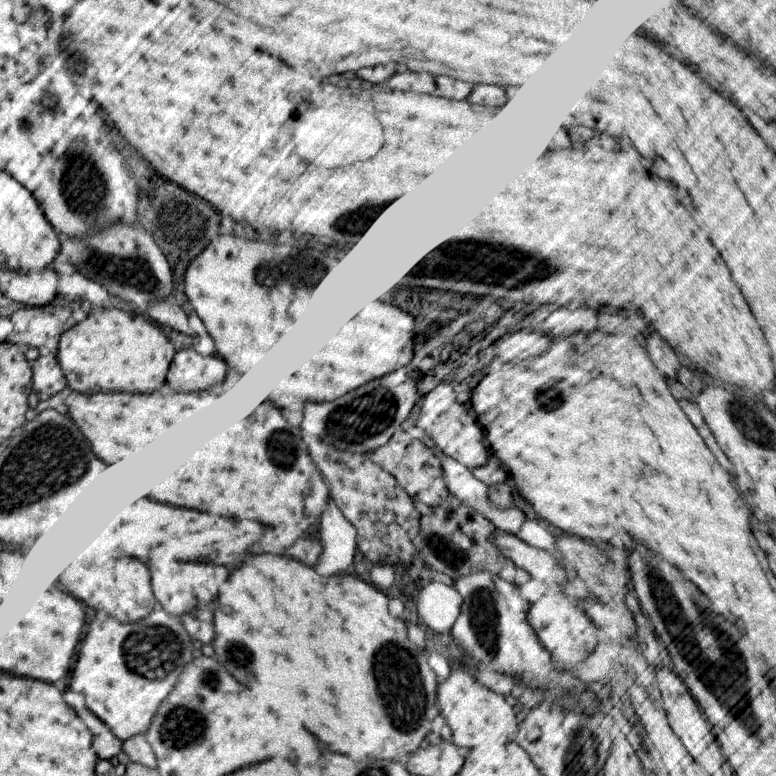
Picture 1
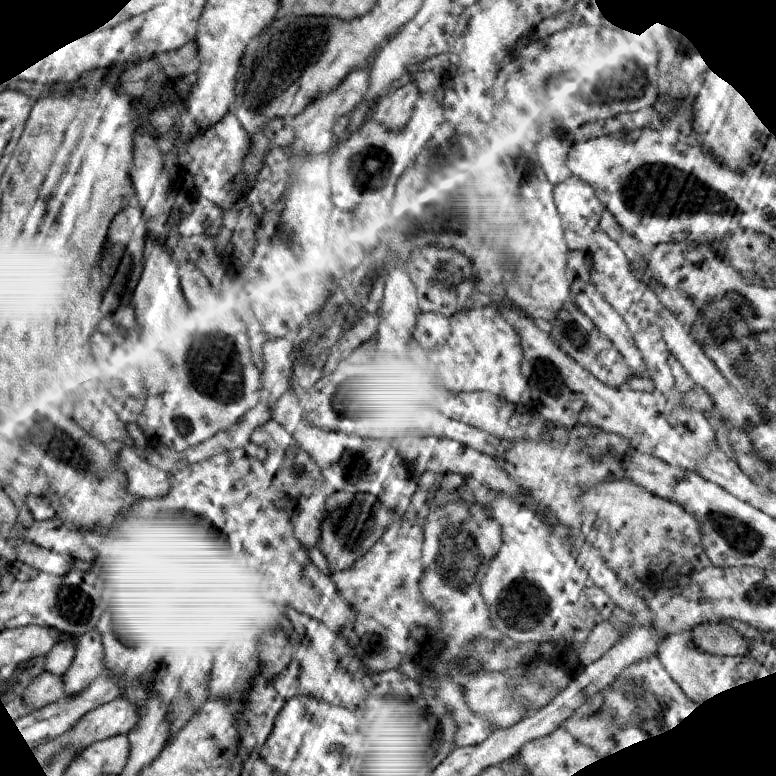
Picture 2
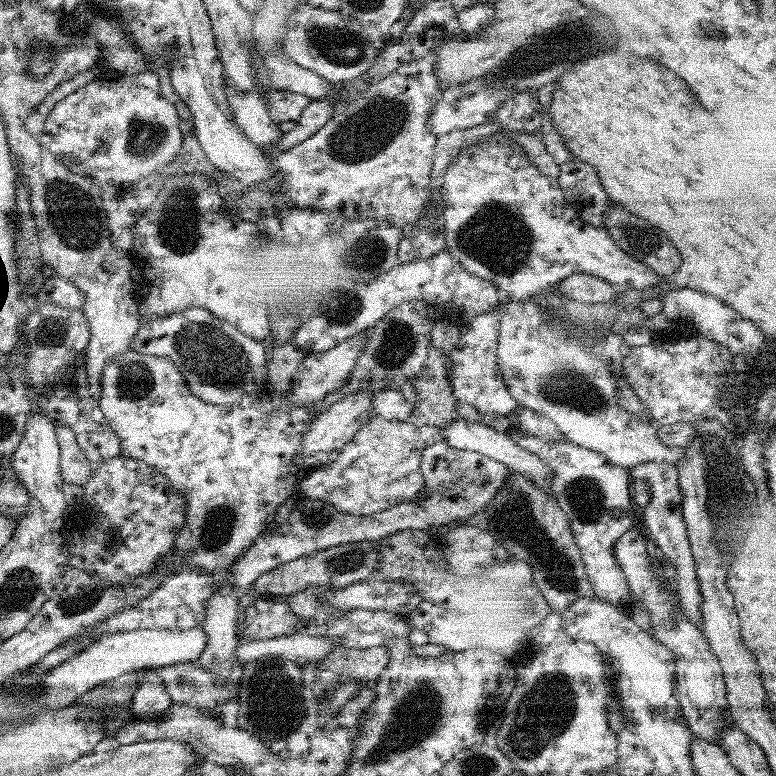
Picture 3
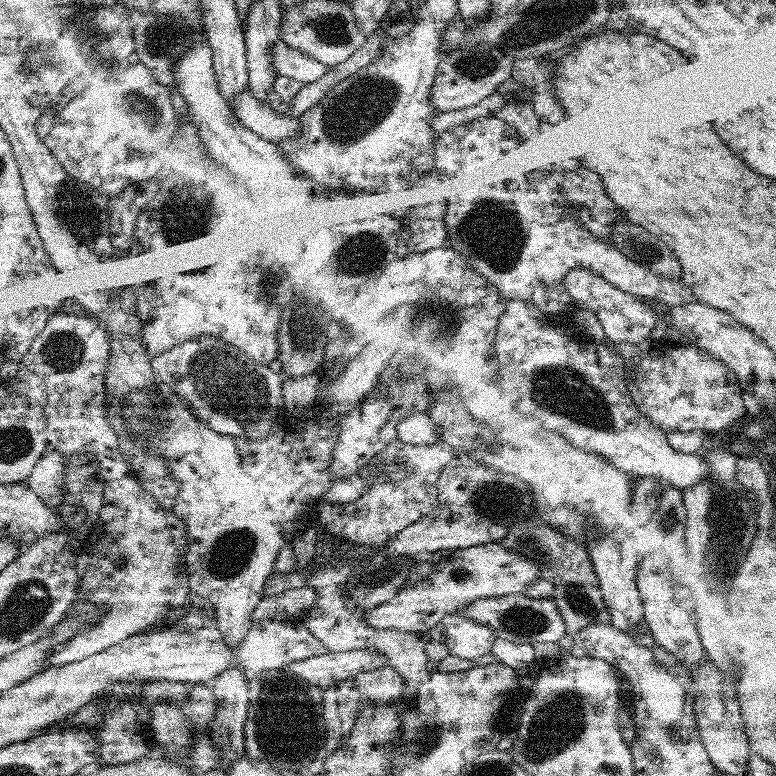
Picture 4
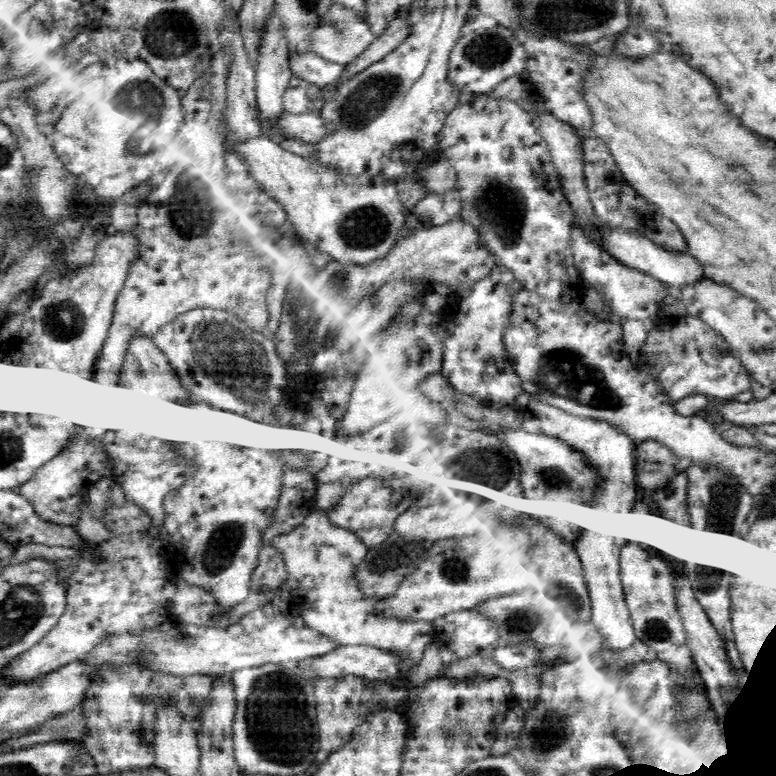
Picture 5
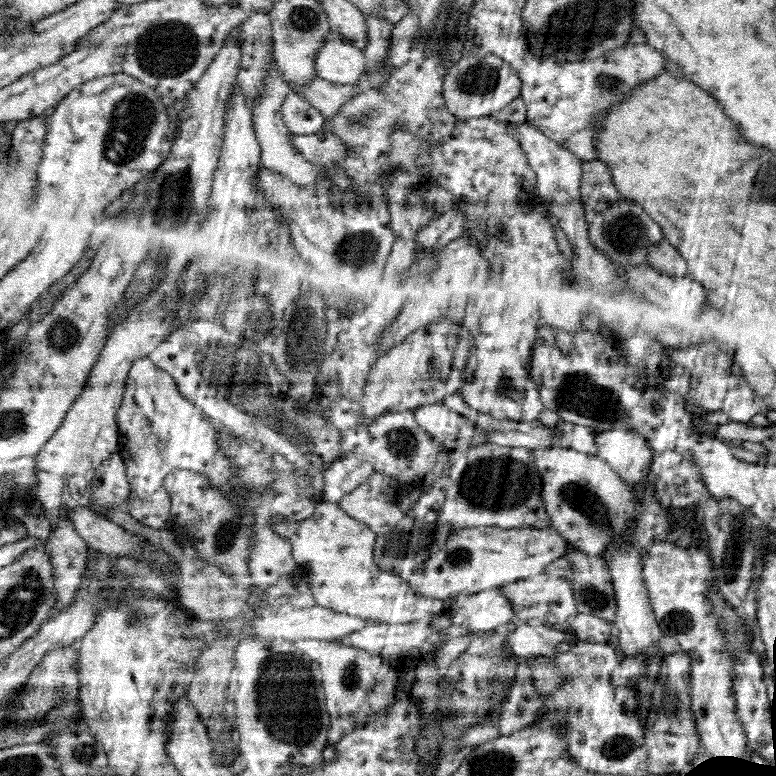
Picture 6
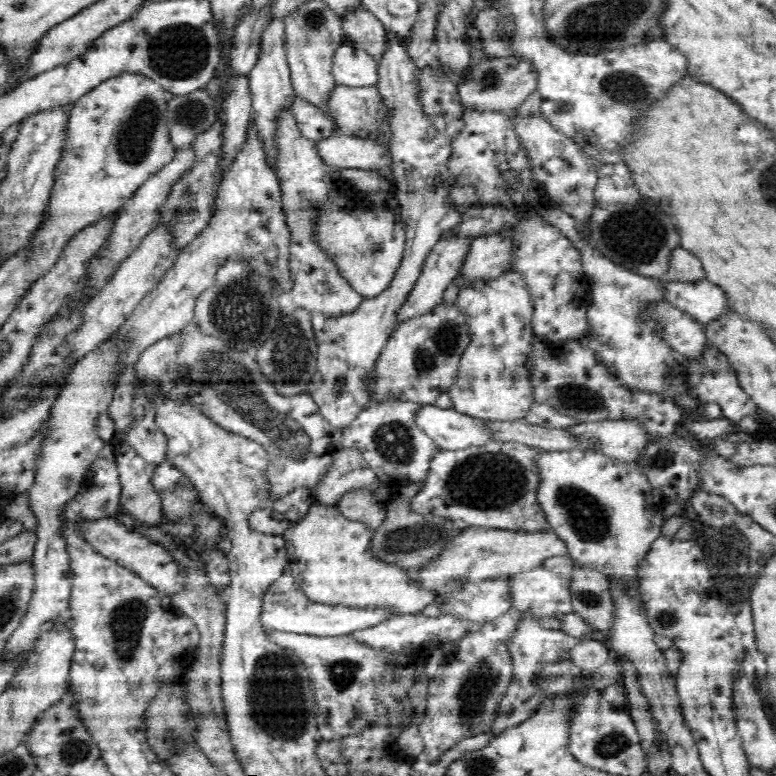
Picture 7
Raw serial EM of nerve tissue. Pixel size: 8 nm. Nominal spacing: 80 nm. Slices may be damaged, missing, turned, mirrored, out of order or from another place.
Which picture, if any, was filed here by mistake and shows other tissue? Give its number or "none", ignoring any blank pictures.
1

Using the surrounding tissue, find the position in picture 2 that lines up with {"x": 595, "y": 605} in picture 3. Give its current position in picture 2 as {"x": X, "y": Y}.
{"x": 456, "y": 104}

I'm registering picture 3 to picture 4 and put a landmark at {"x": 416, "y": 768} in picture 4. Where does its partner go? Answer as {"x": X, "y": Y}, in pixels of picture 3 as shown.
{"x": 405, "y": 751}

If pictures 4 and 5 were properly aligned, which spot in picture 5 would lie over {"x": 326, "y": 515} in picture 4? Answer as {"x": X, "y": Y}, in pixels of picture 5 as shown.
{"x": 318, "y": 499}

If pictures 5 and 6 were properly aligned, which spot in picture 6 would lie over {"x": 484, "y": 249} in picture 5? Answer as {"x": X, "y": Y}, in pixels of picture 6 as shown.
{"x": 476, "y": 278}

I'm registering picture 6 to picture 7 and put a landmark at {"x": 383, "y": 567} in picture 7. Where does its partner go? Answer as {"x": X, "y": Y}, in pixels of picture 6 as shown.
{"x": 394, "y": 569}

